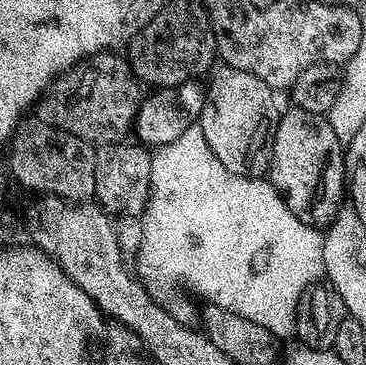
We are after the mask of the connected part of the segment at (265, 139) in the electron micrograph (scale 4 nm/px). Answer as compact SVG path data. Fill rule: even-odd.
M222 67L218 74L215 72L214 86L206 97L206 106L200 109L200 124L204 131L204 139L208 139L208 147L212 147L212 155L224 163L228 171L237 177L261 178L270 167L270 149L274 146L274 136L280 116L280 108L274 102L275 90L270 89L256 75L248 75L248 71L240 71Z

